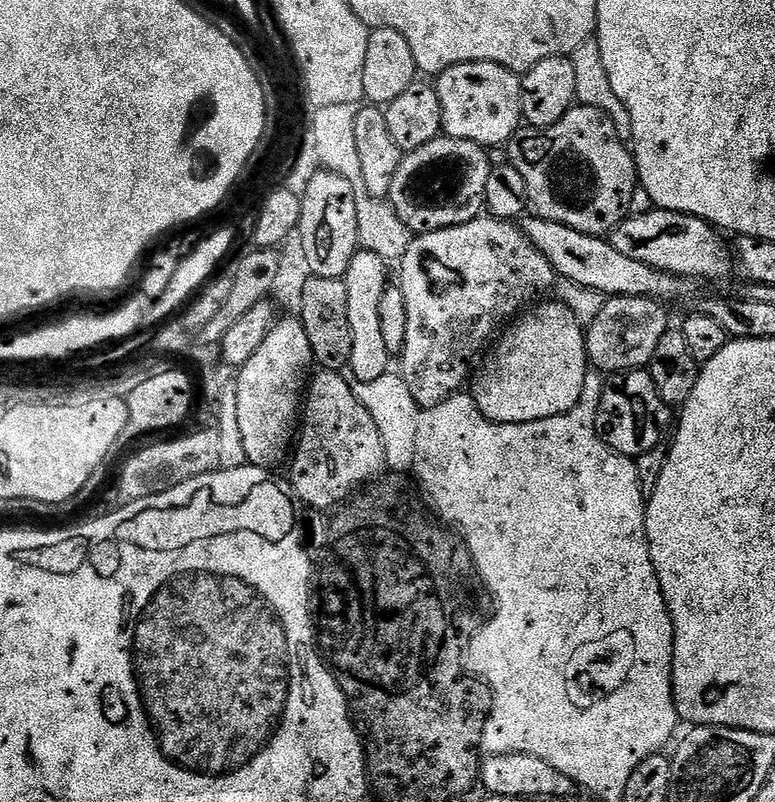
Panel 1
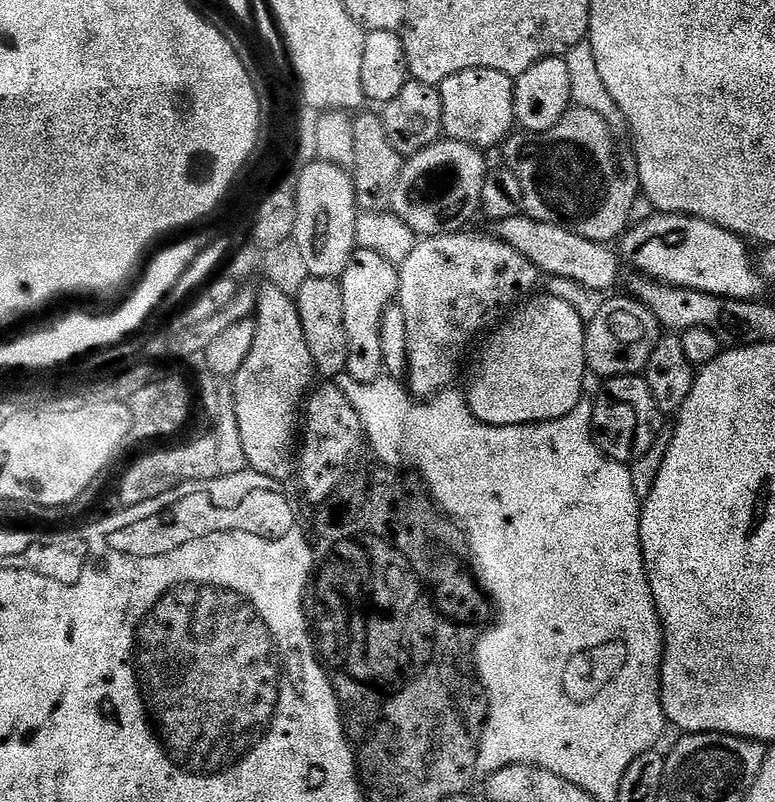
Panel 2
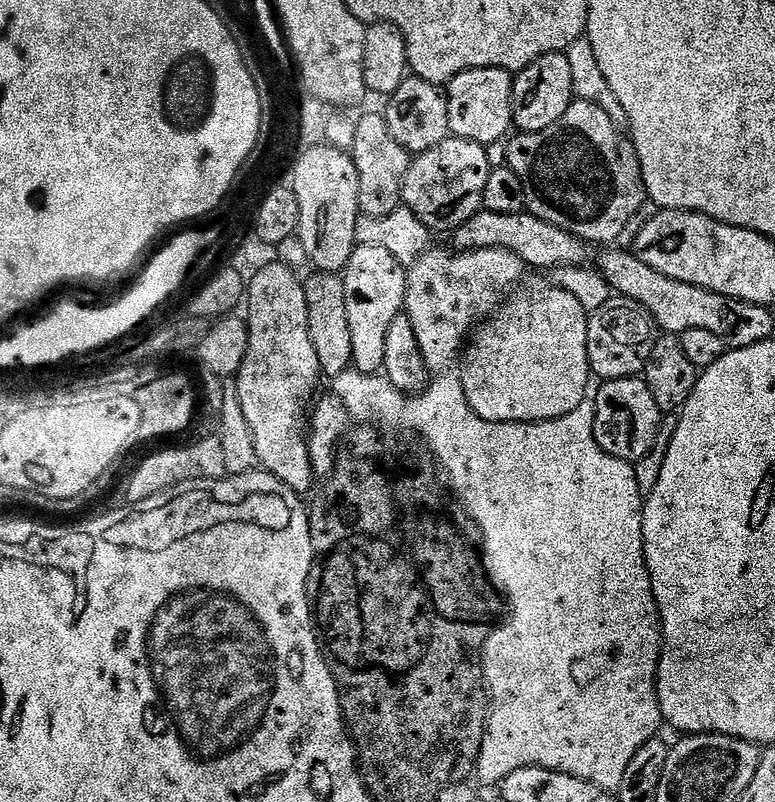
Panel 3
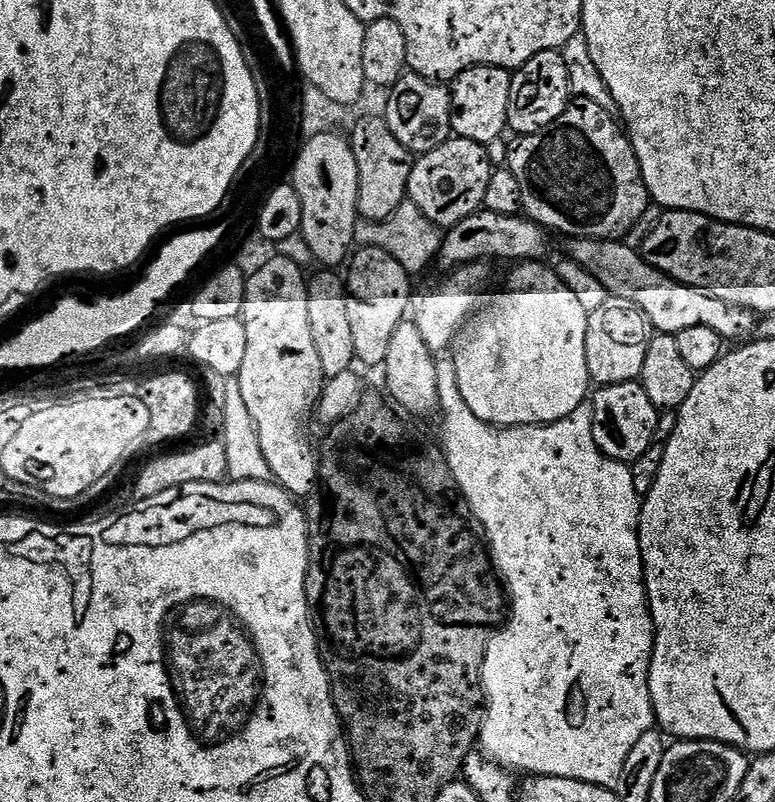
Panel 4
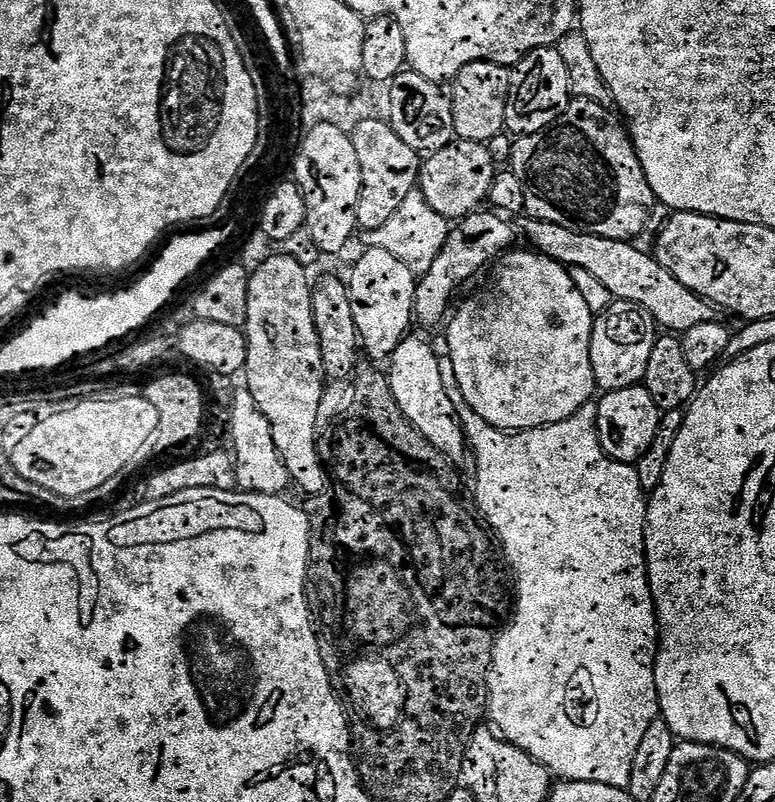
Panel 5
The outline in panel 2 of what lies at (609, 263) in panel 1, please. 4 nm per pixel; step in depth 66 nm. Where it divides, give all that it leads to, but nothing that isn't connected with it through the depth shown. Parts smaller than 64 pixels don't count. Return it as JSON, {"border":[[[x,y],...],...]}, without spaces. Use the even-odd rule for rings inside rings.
{"border":[[[529,214],[511,216],[499,221],[498,234],[501,239],[526,254],[536,263],[541,273],[553,272],[564,280],[573,280],[576,284],[585,284],[588,288],[608,288],[620,276],[622,260],[615,251],[604,244],[575,232],[572,228],[563,228],[560,224],[551,224],[548,220],[535,220]]]}

